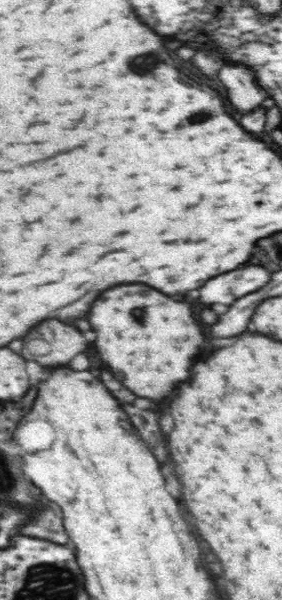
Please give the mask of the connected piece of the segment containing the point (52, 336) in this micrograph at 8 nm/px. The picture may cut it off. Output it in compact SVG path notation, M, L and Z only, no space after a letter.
M47 320L47 322L39 324L29 336L25 336L25 342L27 340L45 340L51 344L51 352L47 356L31 358L45 368L55 368L55 366L67 364L77 354L87 350L87 342L83 338L83 334L77 332L73 326L67 326L59 320Z

